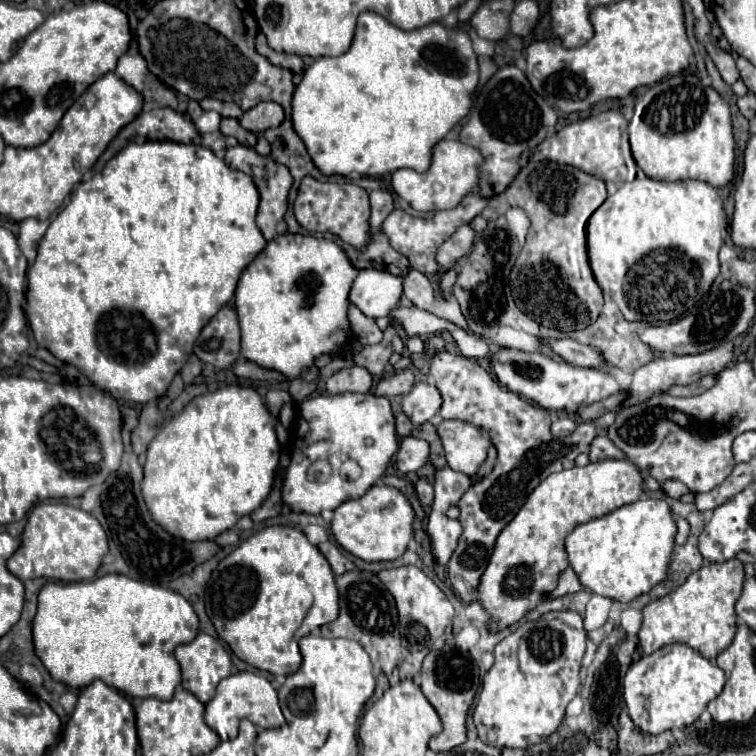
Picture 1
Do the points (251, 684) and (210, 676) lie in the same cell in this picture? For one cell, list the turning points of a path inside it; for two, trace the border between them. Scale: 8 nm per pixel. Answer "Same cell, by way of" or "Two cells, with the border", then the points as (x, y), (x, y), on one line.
Two cells, with the border (204, 704), (213, 700), (213, 697), (216, 695), (217, 685), (235, 671)

